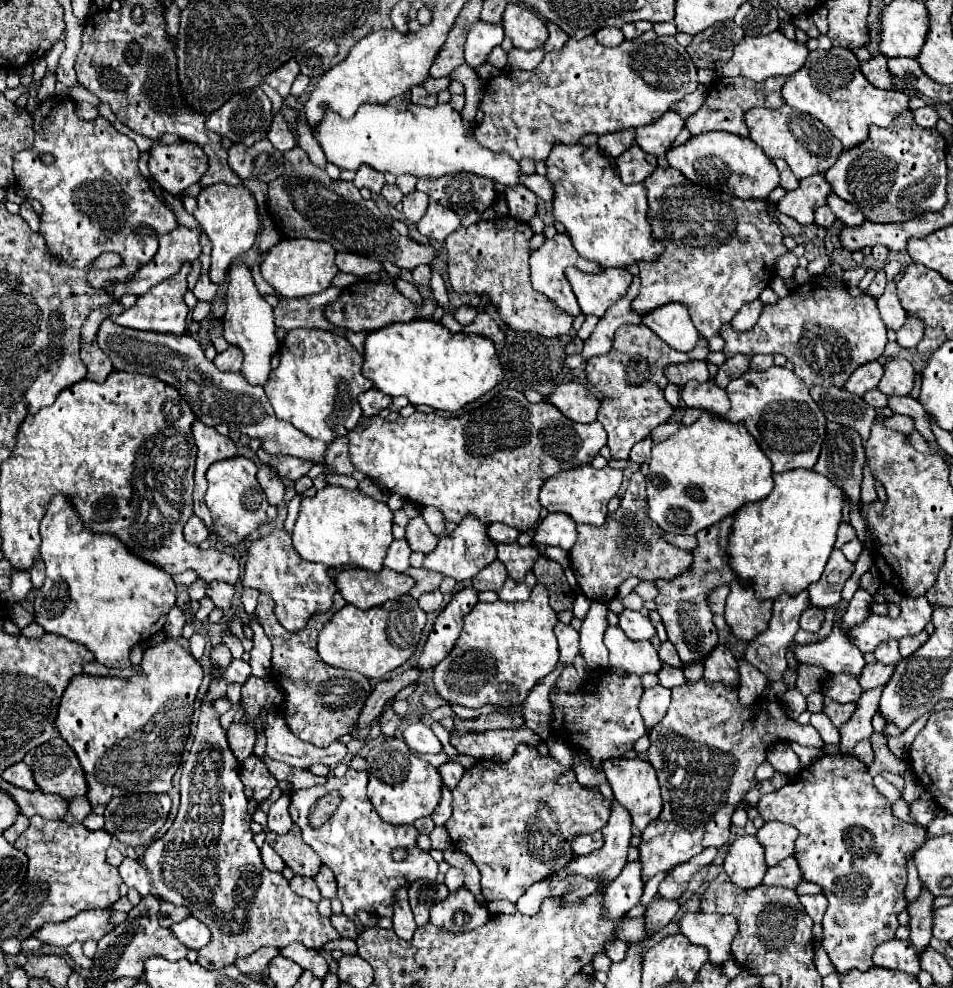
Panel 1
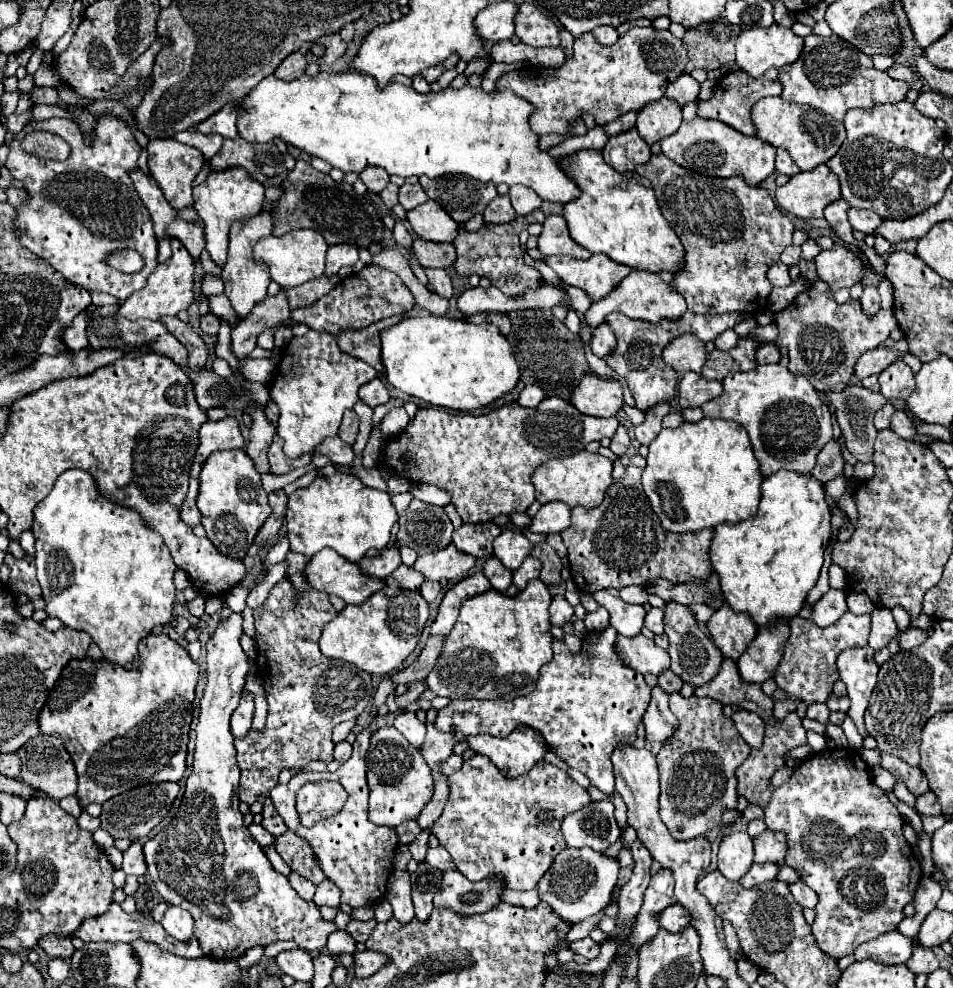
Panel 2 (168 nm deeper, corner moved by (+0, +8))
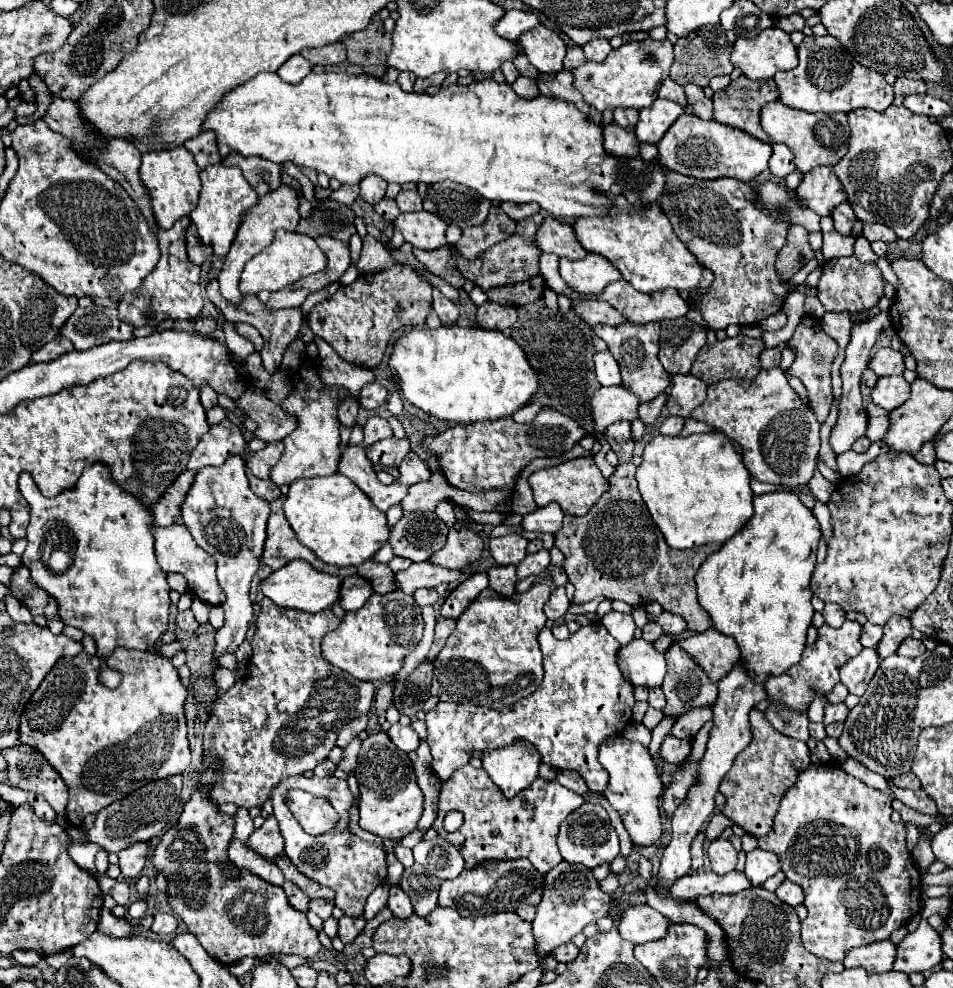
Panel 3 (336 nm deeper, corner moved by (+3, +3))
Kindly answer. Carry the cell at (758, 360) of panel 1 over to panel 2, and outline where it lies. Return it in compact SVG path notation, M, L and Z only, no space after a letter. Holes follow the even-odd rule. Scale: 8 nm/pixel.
M761 345L759 349L757 349L757 363L759 365L763 365L763 363L777 363L781 359L781 353L779 353L779 349L775 347L775 345Z

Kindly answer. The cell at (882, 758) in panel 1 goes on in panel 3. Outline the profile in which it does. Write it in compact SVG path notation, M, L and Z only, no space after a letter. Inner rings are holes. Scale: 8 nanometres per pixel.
M906 772L906 774L896 776L892 782L894 782L894 786L898 786L898 788L910 788L910 790L920 788L920 780L918 780L912 772Z

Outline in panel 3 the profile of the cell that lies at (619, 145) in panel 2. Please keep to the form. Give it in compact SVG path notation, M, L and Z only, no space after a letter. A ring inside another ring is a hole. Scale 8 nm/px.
M610 122L604 126L604 148L606 152L614 156L632 158L638 154L638 140L634 136L634 128L622 128L616 126L616 122Z

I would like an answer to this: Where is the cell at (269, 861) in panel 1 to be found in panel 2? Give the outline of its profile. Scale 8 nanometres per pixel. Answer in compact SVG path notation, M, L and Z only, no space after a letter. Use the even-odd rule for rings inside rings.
M253 823L253 825L249 825L249 831L251 831L251 835L255 837L255 841L257 841L261 847L273 845L273 837L267 833L267 829L263 829L263 825Z

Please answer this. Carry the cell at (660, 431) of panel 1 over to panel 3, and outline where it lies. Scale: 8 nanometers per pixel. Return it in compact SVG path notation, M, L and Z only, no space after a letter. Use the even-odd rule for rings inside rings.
M668 416L662 422L662 426L660 426L660 434L664 434L664 436L678 436L682 428L684 428L684 418L680 418L680 416Z

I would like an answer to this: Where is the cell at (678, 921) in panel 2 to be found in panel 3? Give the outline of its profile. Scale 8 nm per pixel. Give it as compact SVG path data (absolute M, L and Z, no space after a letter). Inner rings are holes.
M648 904L630 908L618 924L618 932L624 940L634 944L644 944L650 940L660 940L666 936L670 920L650 908Z

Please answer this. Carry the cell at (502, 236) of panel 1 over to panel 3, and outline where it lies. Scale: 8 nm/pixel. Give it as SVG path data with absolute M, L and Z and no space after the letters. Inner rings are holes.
M536 214L534 218L530 218L530 220L522 220L522 222L518 222L518 228L516 228L516 232L510 236L510 238L506 238L504 242L498 242L496 246L492 246L490 250L486 250L478 260L474 260L474 262L468 262L468 260L464 260L456 250L454 250L454 260L456 260L456 266L458 266L458 270L462 272L462 276L466 278L466 280L472 280L476 286L480 286L482 290L490 290L490 288L494 288L494 286L508 286L508 284L512 284L512 282L522 282L522 280L528 280L528 278L532 278L532 276L536 276L536 274L540 274L540 268L538 268L538 258L540 258L540 248L536 246L536 238L534 238L534 234L536 234L536 230L540 228L540 224L542 224L542 216L540 214Z

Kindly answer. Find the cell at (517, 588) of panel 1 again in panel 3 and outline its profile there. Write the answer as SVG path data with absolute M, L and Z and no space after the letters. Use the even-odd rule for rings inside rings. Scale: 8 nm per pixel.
M540 550L536 554L528 554L524 558L524 562L520 562L516 566L518 570L518 580L524 580L528 576L538 576L538 578L546 578L548 572L546 572L546 566L550 564L550 552L548 550Z

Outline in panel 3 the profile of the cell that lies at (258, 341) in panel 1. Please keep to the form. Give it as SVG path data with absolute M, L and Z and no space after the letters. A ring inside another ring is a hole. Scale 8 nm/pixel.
M282 182L276 190L272 190L272 194L262 196L262 198L258 200L258 204L256 204L252 210L248 210L248 214L246 214L246 218L242 220L240 230L238 230L234 242L232 242L232 248L230 248L230 252L228 252L228 256L226 256L224 268L222 268L220 276L218 276L220 292L222 292L222 296L224 296L226 300L238 304L238 302L244 298L242 292L238 290L238 280L240 280L240 274L242 274L242 270L244 270L244 264L246 264L252 256L260 254L266 246L272 244L276 230L280 230L280 228L290 230L290 232L296 230L298 220L300 220L298 206L300 206L300 196L298 196L298 192L296 192L292 186L288 186L288 184Z

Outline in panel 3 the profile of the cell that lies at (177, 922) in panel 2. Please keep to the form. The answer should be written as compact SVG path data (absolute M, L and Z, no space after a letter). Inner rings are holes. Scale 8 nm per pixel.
M154 914L154 924L152 932L158 936L168 936L174 934L178 928L178 920L172 914Z

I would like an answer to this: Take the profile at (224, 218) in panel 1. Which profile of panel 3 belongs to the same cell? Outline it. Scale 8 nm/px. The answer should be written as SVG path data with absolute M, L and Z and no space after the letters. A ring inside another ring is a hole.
M212 164L200 172L200 180L202 180L200 200L198 200L198 206L192 210L190 218L196 224L202 242L212 246L216 256L226 256L228 248L236 236L236 230L242 222L242 214L258 202L258 194L246 182L246 178L242 176L242 170L234 168L234 166Z

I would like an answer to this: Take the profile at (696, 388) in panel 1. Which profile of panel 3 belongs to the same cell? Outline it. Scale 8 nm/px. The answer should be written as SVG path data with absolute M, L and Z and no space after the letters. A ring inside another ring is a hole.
M676 374L672 376L672 390L666 402L670 414L688 418L694 408L698 408L706 400L706 384L692 374Z

